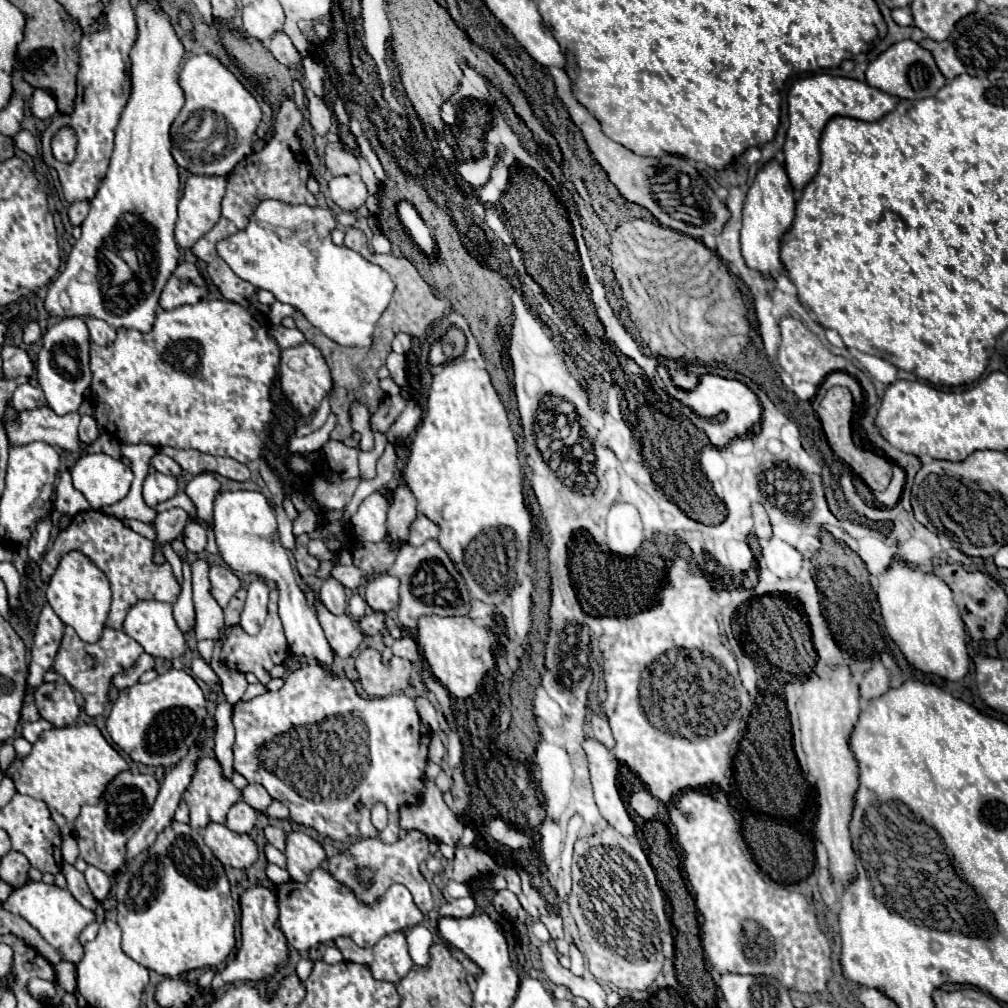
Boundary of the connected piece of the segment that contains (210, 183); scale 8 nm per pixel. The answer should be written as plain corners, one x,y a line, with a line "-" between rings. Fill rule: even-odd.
198,177
186,181
184,195
178,203
176,243
190,249
220,219
220,201
226,189
226,177

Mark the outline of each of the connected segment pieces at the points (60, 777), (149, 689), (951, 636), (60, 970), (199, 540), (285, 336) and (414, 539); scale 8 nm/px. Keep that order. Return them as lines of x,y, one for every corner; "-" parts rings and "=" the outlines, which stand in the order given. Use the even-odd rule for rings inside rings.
78,725
78,727
62,727
62,729
42,731
38,741
32,745
32,751
24,759
14,759
4,775
14,781
18,793
28,795
38,801
44,801
48,805
48,811
52,813
52,819
60,827
62,835
70,835
74,831
74,819
78,817
80,807
84,803
90,803
90,805
96,803
100,799
100,795
104,793
108,781
124,769
128,769
126,759
102,737
102,733
96,725
=
170,669
154,681
122,689
112,705
106,729
112,741
134,763
148,767
174,767
188,753
188,747
196,743
206,715
206,699
198,683
186,671
=
894,557
888,569
878,575
876,597
890,637
916,669
950,681
958,681
968,673
970,657
966,651
964,623
950,587
938,575
=
62,961
62,963
54,965
54,971
56,971
56,983
62,985
68,993
74,993
74,989
76,989
76,965
=
192,521
190,525
186,525
184,529
184,545
188,549
188,553
200,555
206,549
206,527
202,527
200,523
=
270,325
268,327
268,335
276,341
276,345
280,349
286,349
286,347
294,347
298,343
304,343
304,335
298,331
298,329
286,329
282,325
=
418,513
416,519
412,521
410,535
408,535
408,543
410,545
422,545
428,539
436,539
438,533
440,533
440,527
436,523
432,523
426,515

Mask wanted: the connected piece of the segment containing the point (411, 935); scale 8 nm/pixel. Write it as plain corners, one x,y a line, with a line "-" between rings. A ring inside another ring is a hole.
416,925
416,927
408,929
406,939
408,939
408,953
414,961
414,965
416,967
428,965
428,961
430,961
428,949
432,945
432,933
424,925

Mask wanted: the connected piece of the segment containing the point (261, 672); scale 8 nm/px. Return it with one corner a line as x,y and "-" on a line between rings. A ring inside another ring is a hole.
272,589
272,597
268,604
268,619
264,621
260,633
258,635
248,635
240,625
230,627
230,633
228,633
226,643
222,647
222,653
220,653
220,661
226,663
230,669
236,669
236,671
242,671
242,673
252,671
258,677
258,681
268,683
270,681
268,669
282,663
286,657
288,657
288,643
286,643
286,637
284,637
282,621
278,617
278,589

